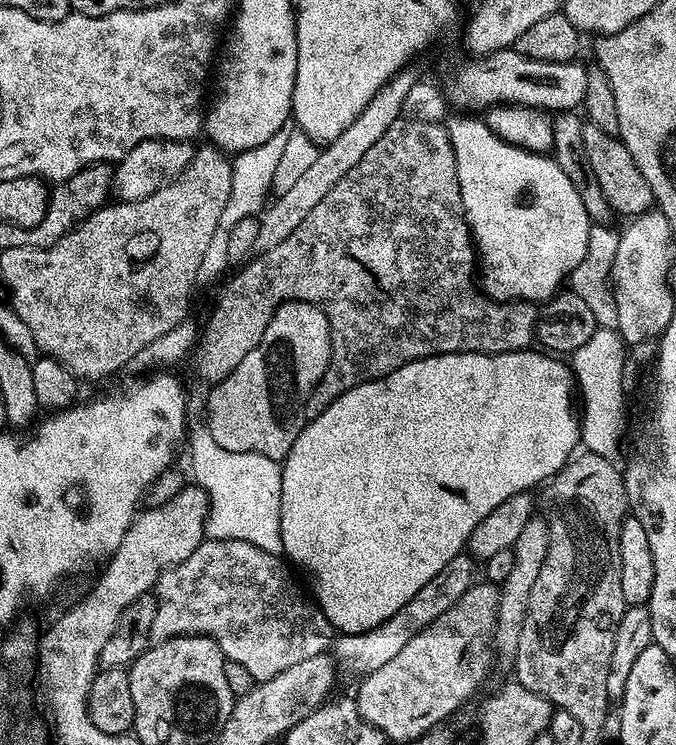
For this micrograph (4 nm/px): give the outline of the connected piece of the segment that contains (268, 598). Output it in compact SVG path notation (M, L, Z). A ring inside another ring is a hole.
M205 539L204 543L198 546L198 550L194 550L194 554L190 554L190 558L186 558L186 562L166 569L157 578L154 589L154 595L157 600L157 613L154 615L151 639L159 642L169 640L175 636L208 636L220 647L220 651L224 653L225 660L238 662L238 666L246 666L246 670L250 670L253 681L256 682L274 678L278 674L282 674L282 670L290 670L290 666L298 666L298 662L306 662L306 658L314 658L315 656L327 653L334 644L332 623L324 617L319 606L313 603L307 595L304 597L300 593L299 586L288 577L288 572L284 569L283 563L285 564L285 561L280 556L272 556L269 552L258 550L256 546L250 546L248 542Z

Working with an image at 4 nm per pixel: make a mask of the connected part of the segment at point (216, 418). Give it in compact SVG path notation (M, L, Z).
M301 300L280 304L262 334L262 342L226 379L211 385L208 422L214 442L222 450L253 452L283 462L304 429L304 403L316 383L325 379L331 361L332 339L324 311Z

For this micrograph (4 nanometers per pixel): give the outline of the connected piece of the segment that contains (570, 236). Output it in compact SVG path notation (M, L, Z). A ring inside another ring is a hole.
M456 114L452 121L447 121L446 127L448 137L454 146L454 158L458 166L458 186L462 190L462 206L464 216L468 220L468 228L472 231L474 241L474 251L478 257L478 280L482 285L485 296L491 296L497 302L547 302L561 291L562 285L569 279L572 272L582 262L587 253L588 240L593 236L594 223L588 216L580 192L574 182L562 172L562 168L556 164L551 155L538 152L528 152L525 148L514 146L502 138L495 136L490 130L490 126L485 124L483 119L474 117L472 114Z

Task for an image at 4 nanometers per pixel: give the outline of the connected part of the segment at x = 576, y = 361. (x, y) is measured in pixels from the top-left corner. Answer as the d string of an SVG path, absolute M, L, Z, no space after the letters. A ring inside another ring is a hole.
M597 327L585 346L571 353L570 367L573 379L580 397L582 396L583 410L580 410L581 445L589 452L615 463L620 456L620 438L624 430L624 360L626 358L626 345L617 329Z

